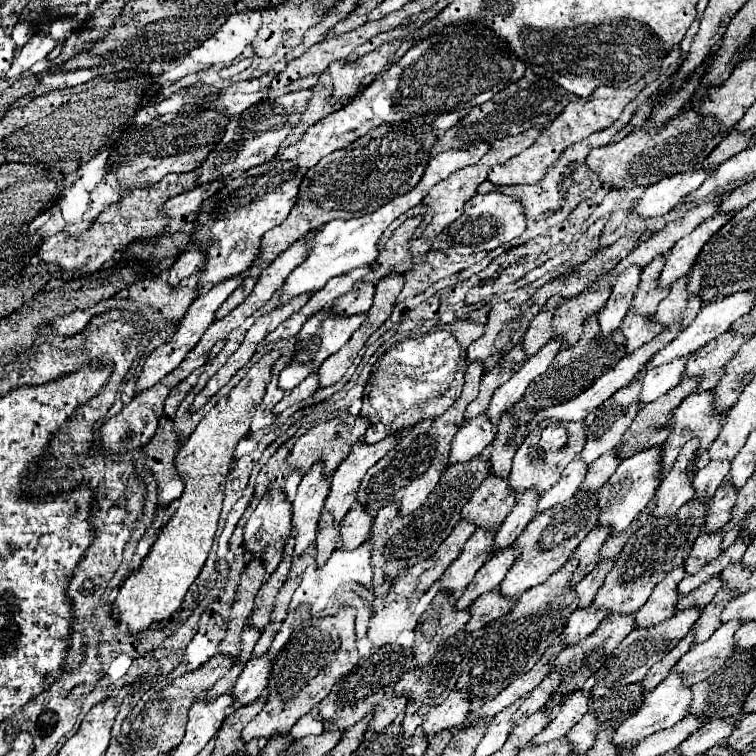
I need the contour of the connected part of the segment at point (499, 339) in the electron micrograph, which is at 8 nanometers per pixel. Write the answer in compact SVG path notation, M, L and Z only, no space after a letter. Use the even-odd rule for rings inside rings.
M509 302L495 304L489 310L485 334L467 348L467 360L485 362L485 370L493 368L503 354L507 354L517 342L521 342L529 328L529 322L535 318L537 312L539 306L531 302L517 306Z

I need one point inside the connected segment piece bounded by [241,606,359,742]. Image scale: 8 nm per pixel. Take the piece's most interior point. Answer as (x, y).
(321, 650)

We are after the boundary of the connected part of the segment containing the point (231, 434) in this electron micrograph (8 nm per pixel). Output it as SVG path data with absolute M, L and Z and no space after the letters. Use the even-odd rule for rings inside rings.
M271 350L269 354L265 354L245 374L245 378L205 414L189 440L181 446L175 460L179 476L185 478L185 490L179 508L163 528L159 540L153 544L141 568L125 580L113 602L113 606L119 608L119 622L123 622L131 634L147 628L157 620L169 618L181 606L193 580L201 574L217 532L227 474L231 472L231 466L235 462L233 452L239 440L249 434L251 418L265 396L267 384L271 382L273 364L279 358L281 350Z

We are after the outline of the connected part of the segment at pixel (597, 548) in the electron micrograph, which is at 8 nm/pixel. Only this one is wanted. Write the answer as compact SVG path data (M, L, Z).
M599 526L595 530L591 530L587 534L587 538L579 544L579 548L575 550L573 558L579 560L579 570L573 574L575 584L587 574L591 572L591 568L595 568L595 564L599 562L599 554L601 554L601 546L603 542L611 536L611 526Z

